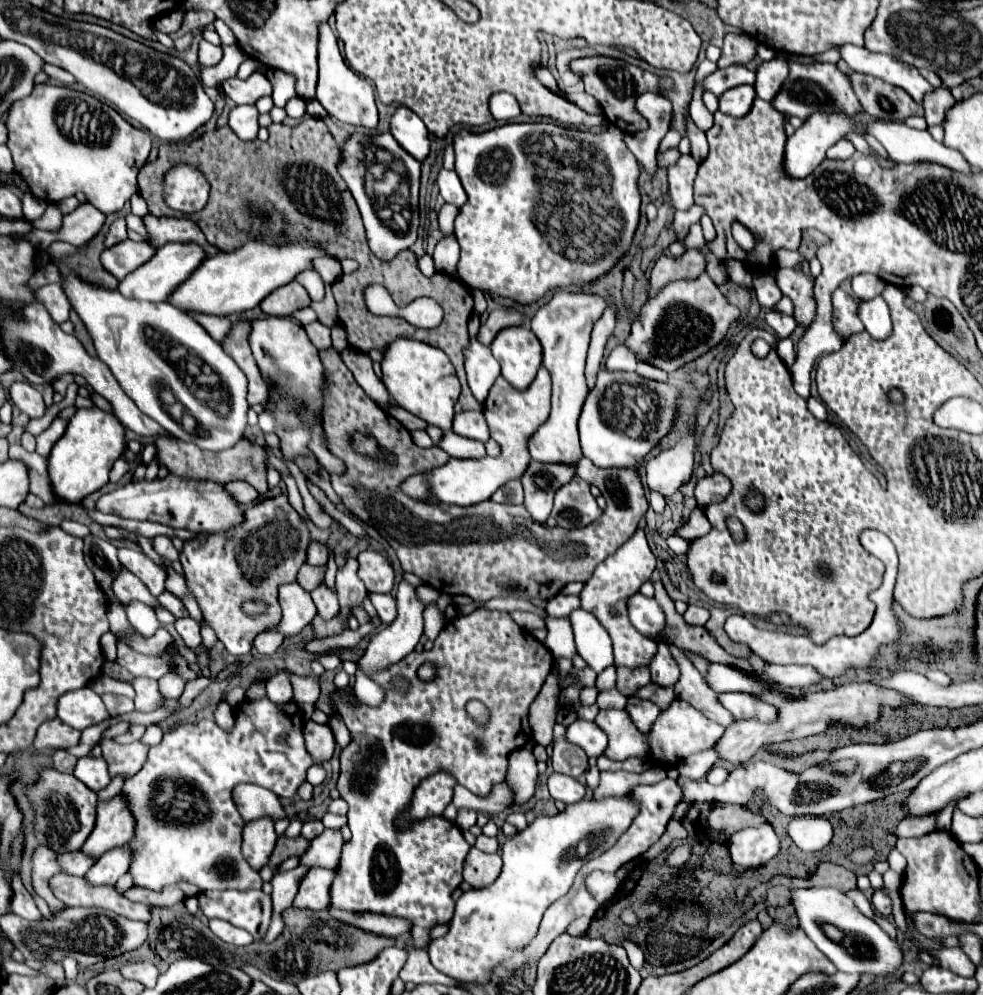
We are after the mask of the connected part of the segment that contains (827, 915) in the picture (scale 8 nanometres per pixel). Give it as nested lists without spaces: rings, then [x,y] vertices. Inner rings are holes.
[[[836,888],[794,890],[794,892],[790,892],[790,902],[794,904],[796,914],[800,918],[800,928],[840,972],[872,974],[872,976],[882,976],[882,978],[898,974],[902,960],[904,960],[900,942],[890,938],[874,920],[864,916],[844,892],[840,892]],[[824,924],[836,926],[840,932],[846,934],[848,940],[842,940],[842,942],[830,940],[822,930]]]

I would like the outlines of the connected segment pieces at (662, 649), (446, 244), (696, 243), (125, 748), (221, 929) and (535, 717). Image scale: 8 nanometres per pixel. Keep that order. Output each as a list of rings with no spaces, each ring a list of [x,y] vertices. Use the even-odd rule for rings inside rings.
[[[658,644],[658,652],[650,664],[650,676],[652,676],[652,682],[658,686],[674,686],[676,684],[680,672],[678,672],[678,666],[666,644]]]
[[[444,236],[438,242],[432,258],[434,258],[436,272],[452,274],[456,270],[456,264],[458,264],[458,244],[456,244],[456,238],[454,236]]]
[[[692,224],[690,232],[688,232],[686,238],[684,238],[684,244],[686,244],[686,248],[696,248],[696,250],[700,248],[704,256],[710,256],[710,254],[712,254],[712,252],[708,252],[708,248],[706,248],[706,240],[704,240],[704,236],[702,236],[700,224]]]
[[[104,740],[102,744],[102,758],[106,760],[112,778],[116,774],[124,774],[124,776],[136,774],[146,762],[146,756],[148,756],[148,746],[142,742],[116,744],[112,740]]]
[[[216,918],[210,920],[210,930],[212,930],[222,942],[232,944],[232,946],[248,946],[248,944],[254,942],[254,938],[252,938],[250,932],[246,932],[246,930],[242,930],[242,928],[236,928],[236,926],[232,926],[230,922],[226,922],[226,920],[216,920]]]
[[[556,668],[548,676],[542,692],[538,694],[536,702],[530,706],[530,728],[532,728],[532,738],[536,744],[548,748],[552,742],[552,728],[556,724],[556,714],[558,714],[558,700],[554,700],[554,694],[558,694],[558,684],[556,684]]]

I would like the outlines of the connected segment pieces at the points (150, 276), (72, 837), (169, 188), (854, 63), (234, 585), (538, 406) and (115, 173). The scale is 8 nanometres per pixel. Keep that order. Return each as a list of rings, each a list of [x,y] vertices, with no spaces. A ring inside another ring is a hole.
[[[170,242],[170,244],[164,244],[156,254],[154,258],[140,266],[138,270],[130,272],[130,276],[126,276],[124,280],[120,280],[118,284],[118,290],[128,296],[128,298],[134,298],[134,300],[148,300],[148,302],[164,302],[168,300],[168,296],[206,260],[206,252],[204,248],[200,248],[198,244],[192,244],[192,242]]]
[[[44,768],[40,772],[40,780],[36,786],[28,788],[28,796],[32,800],[34,812],[36,812],[36,836],[40,844],[50,846],[52,850],[60,852],[60,866],[64,874],[74,874],[74,876],[84,876],[88,868],[96,862],[96,858],[84,854],[80,848],[94,830],[96,824],[96,804],[98,804],[98,794],[84,786],[76,776],[72,774],[62,774],[54,768]]]
[[[176,164],[164,176],[164,202],[172,210],[184,214],[200,212],[208,202],[208,192],[206,176],[192,164]]]
[[[852,44],[840,46],[838,50],[842,54],[842,60],[846,60],[846,64],[850,66],[850,70],[886,80],[892,86],[900,86],[916,102],[922,102],[922,96],[934,90],[914,66],[908,66],[888,54],[872,54],[866,48],[852,46]]]
[[[254,506],[244,512],[244,520],[232,528],[232,532],[220,532],[220,536],[206,536],[206,538],[194,538],[184,542],[184,548],[180,552],[180,564],[188,582],[188,588],[198,598],[200,610],[204,614],[204,620],[214,628],[218,640],[226,646],[226,650],[234,656],[248,654],[252,650],[252,642],[258,634],[268,632],[278,626],[282,620],[282,612],[278,606],[278,586],[286,582],[294,582],[300,566],[306,562],[306,548],[310,542],[310,532],[304,520],[296,516],[296,510],[278,508],[280,512],[272,512],[270,508]],[[248,600],[260,600],[266,604],[266,612],[258,616],[248,616],[242,610],[242,604]]]
[[[542,366],[538,370],[538,376],[534,378],[532,386],[528,390],[514,390],[502,376],[494,382],[490,388],[490,394],[484,402],[484,416],[490,426],[492,438],[500,444],[500,454],[496,458],[486,456],[478,460],[458,460],[452,458],[448,464],[424,474],[424,476],[412,476],[402,484],[402,490],[412,496],[414,500],[428,500],[430,494],[434,494],[440,502],[446,504],[458,504],[458,506],[470,506],[482,500],[488,500],[500,486],[506,482],[520,478],[528,464],[532,462],[528,452],[528,440],[530,436],[548,420],[550,412],[550,374]]]
[[[38,84],[30,96],[12,104],[6,126],[16,172],[44,202],[56,204],[82,192],[100,212],[112,214],[138,192],[136,176],[148,162],[150,134],[134,128],[94,96],[64,86]]]

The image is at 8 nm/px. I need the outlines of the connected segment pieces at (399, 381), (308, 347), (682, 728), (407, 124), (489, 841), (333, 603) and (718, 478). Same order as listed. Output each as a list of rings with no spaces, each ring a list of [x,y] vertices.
[[[400,338],[386,348],[382,360],[382,374],[386,390],[400,408],[422,418],[426,424],[442,428],[444,432],[452,428],[454,404],[460,396],[460,382],[452,362],[442,350],[424,342]]]
[[[258,318],[250,320],[250,348],[256,358],[256,364],[262,372],[264,378],[270,378],[274,386],[286,390],[290,396],[298,396],[304,400],[304,406],[300,410],[300,418],[304,424],[314,424],[314,414],[316,410],[322,410],[322,382],[324,382],[324,368],[318,358],[316,346],[308,340],[304,328],[288,318]]]
[[[680,698],[674,700],[670,710],[666,710],[658,716],[650,734],[638,732],[638,728],[632,724],[626,710],[600,710],[598,716],[594,718],[594,722],[608,736],[608,746],[604,750],[604,756],[608,756],[610,760],[626,760],[630,756],[648,756],[652,762],[658,762],[658,758],[660,758],[660,762],[664,766],[680,762],[700,750],[710,748],[726,730],[724,726],[708,720],[702,712],[698,712],[686,700],[680,700]]]
[[[398,108],[390,122],[390,134],[396,138],[396,142],[418,162],[426,160],[430,154],[430,140],[428,140],[428,128],[424,122],[408,108]]]
[[[480,834],[480,836],[476,838],[474,848],[484,850],[484,852],[496,852],[496,850],[498,850],[498,840],[496,840],[496,838],[488,838],[488,836]]]
[[[320,584],[316,590],[312,590],[312,600],[314,600],[318,616],[322,620],[332,620],[334,616],[340,614],[338,598],[336,598],[336,594],[332,590],[326,588],[326,584]]]
[[[716,470],[710,476],[704,476],[694,490],[694,496],[700,508],[706,508],[708,504],[714,504],[714,502],[722,502],[728,494],[730,494],[730,480]]]

